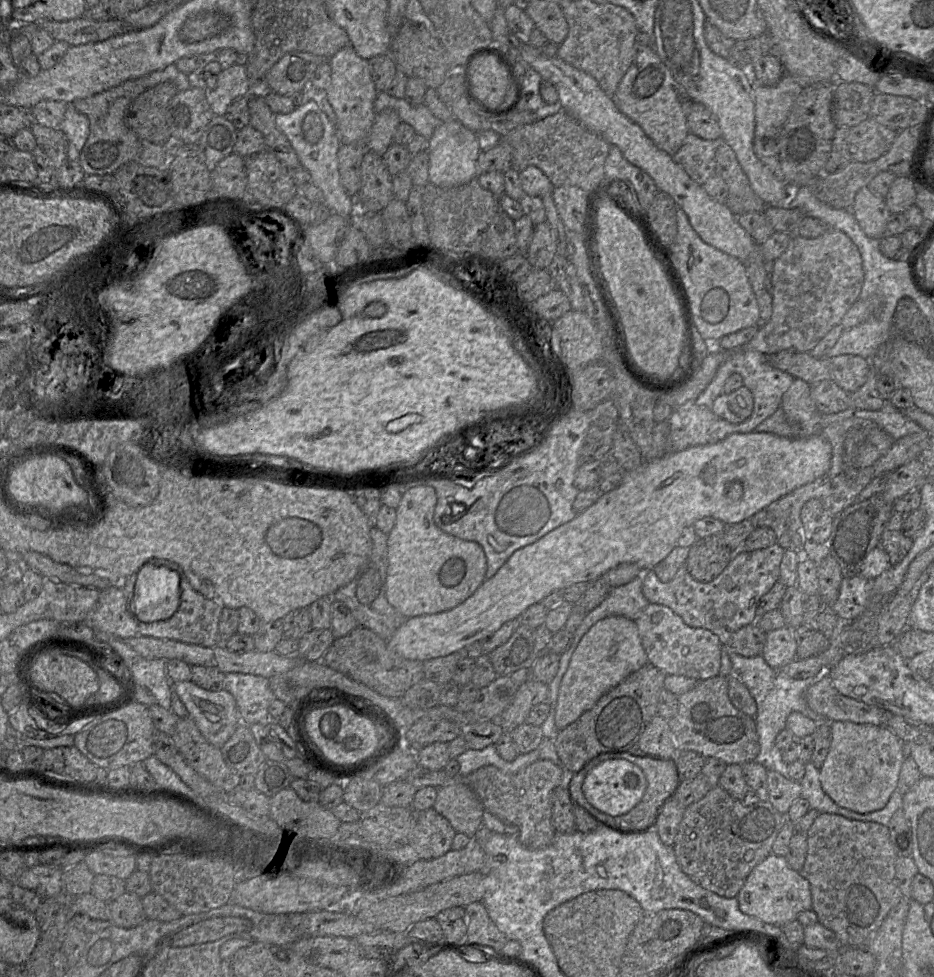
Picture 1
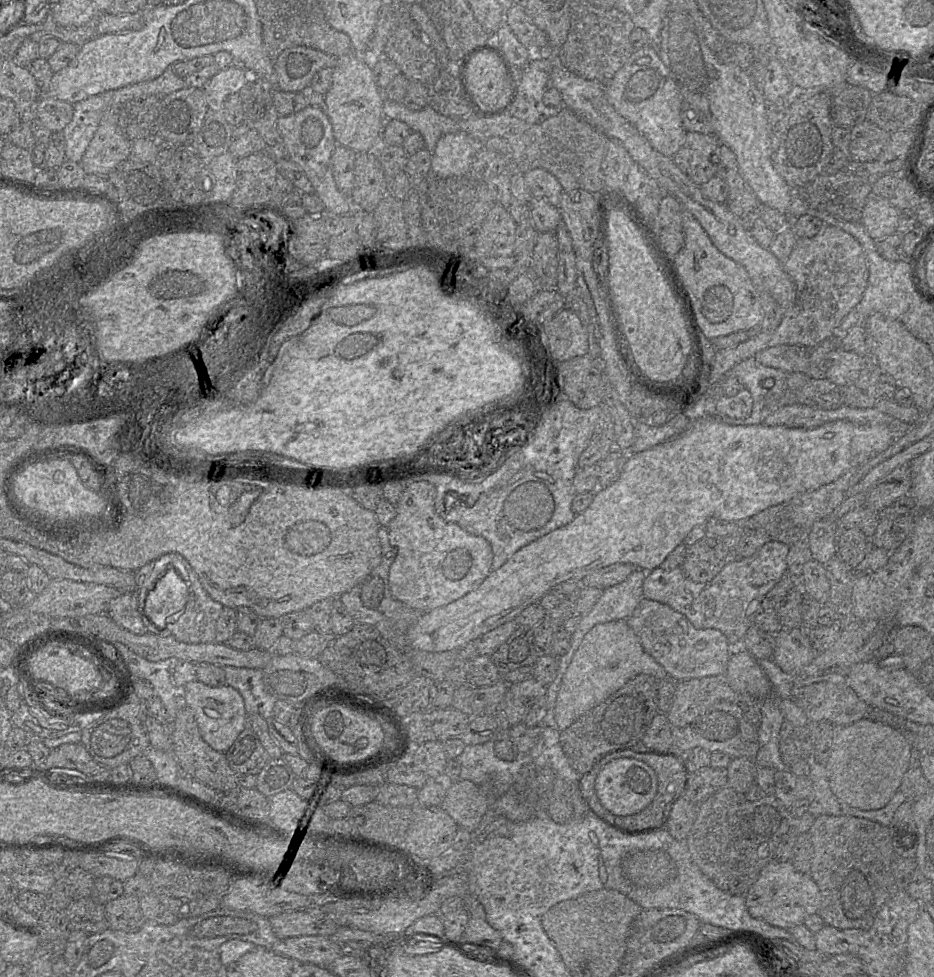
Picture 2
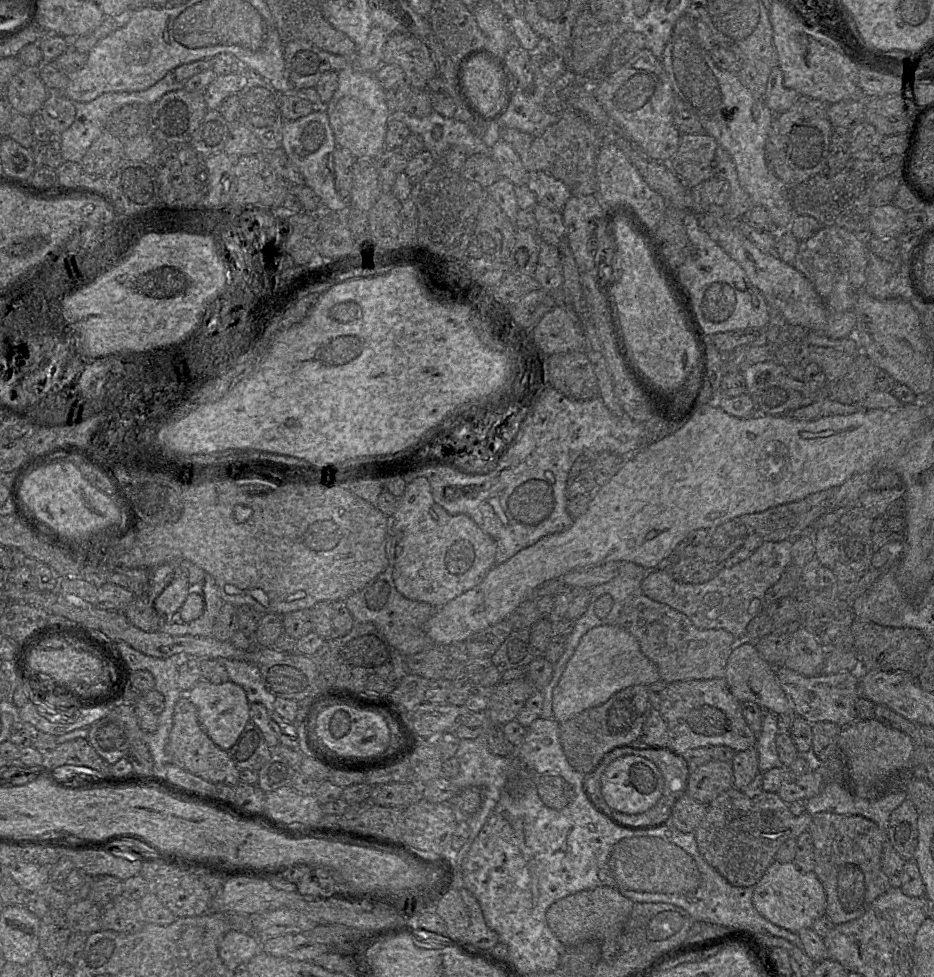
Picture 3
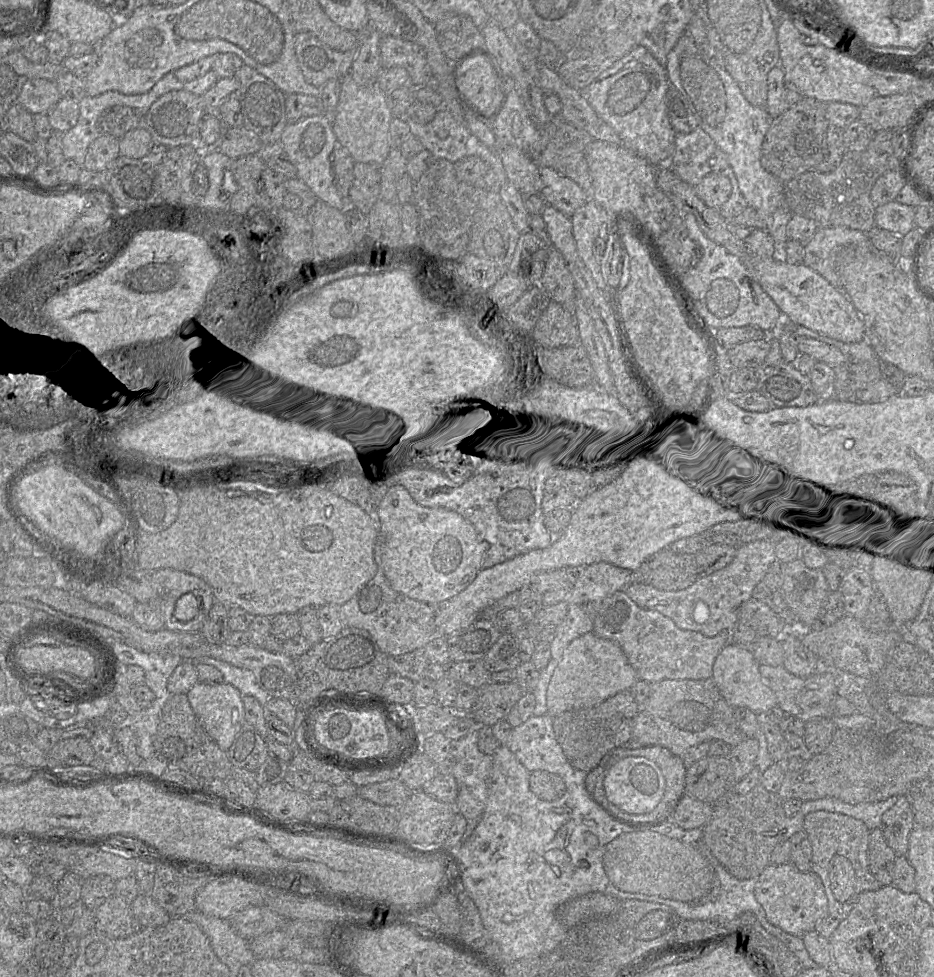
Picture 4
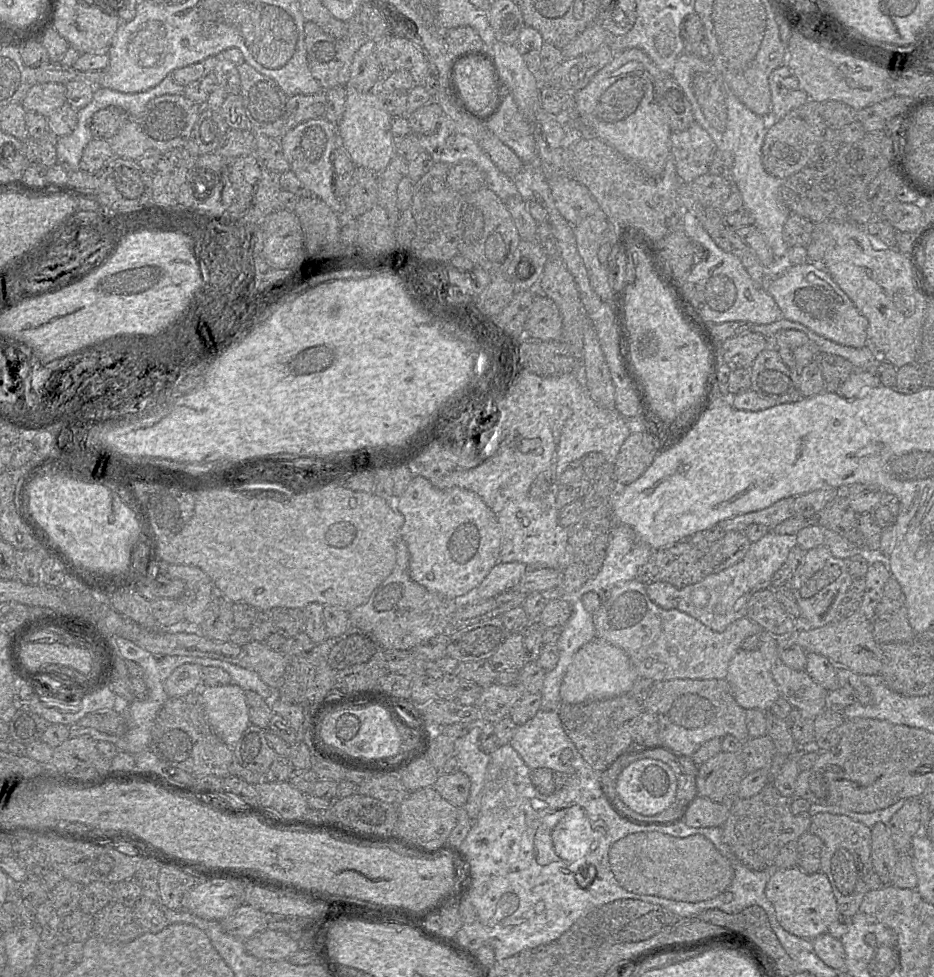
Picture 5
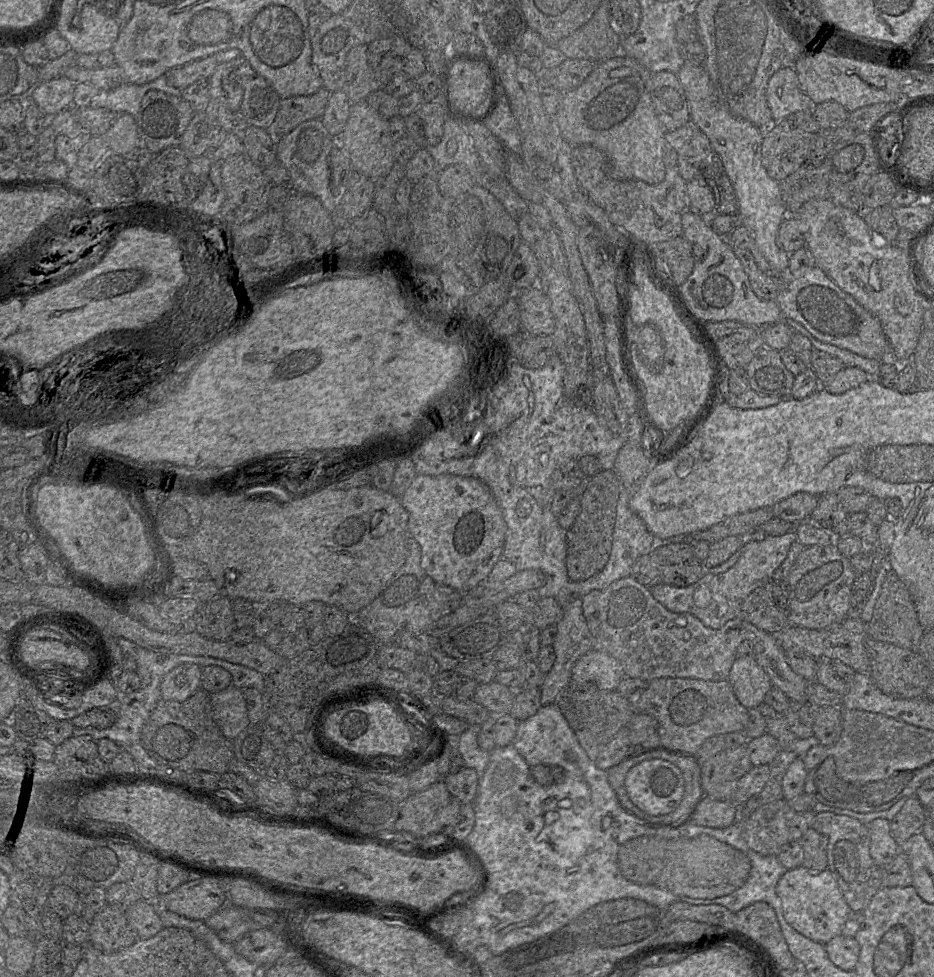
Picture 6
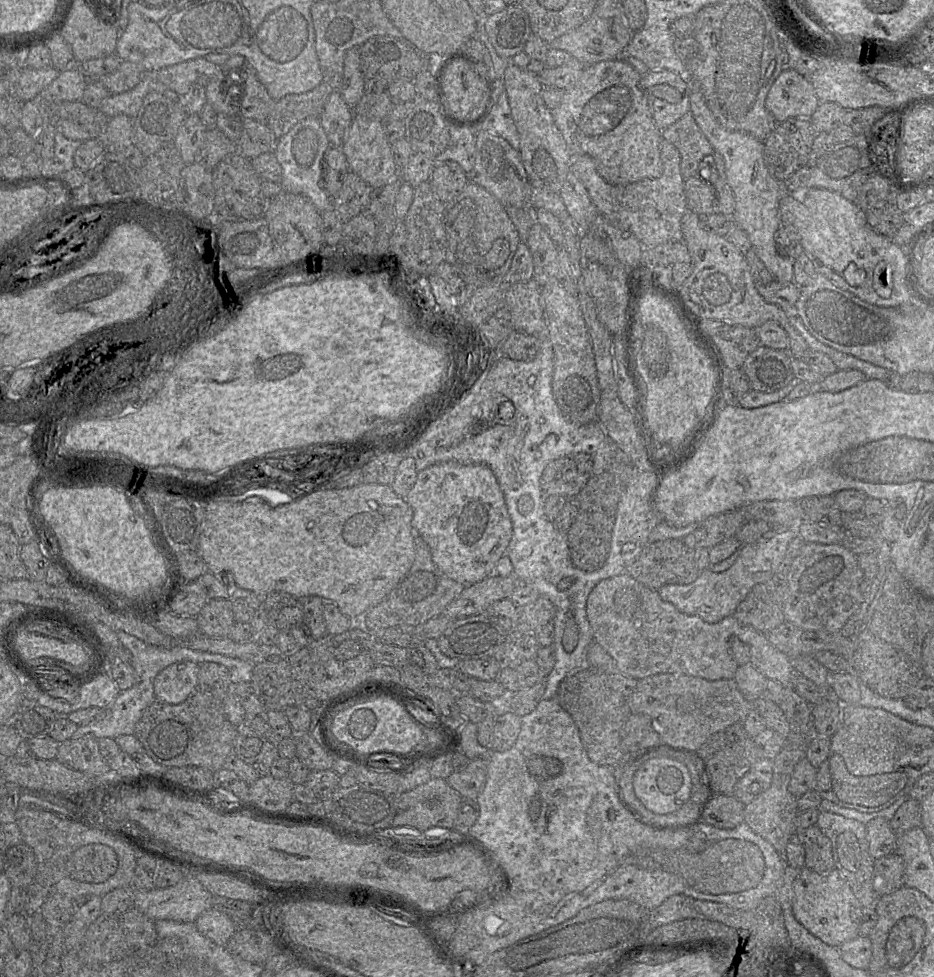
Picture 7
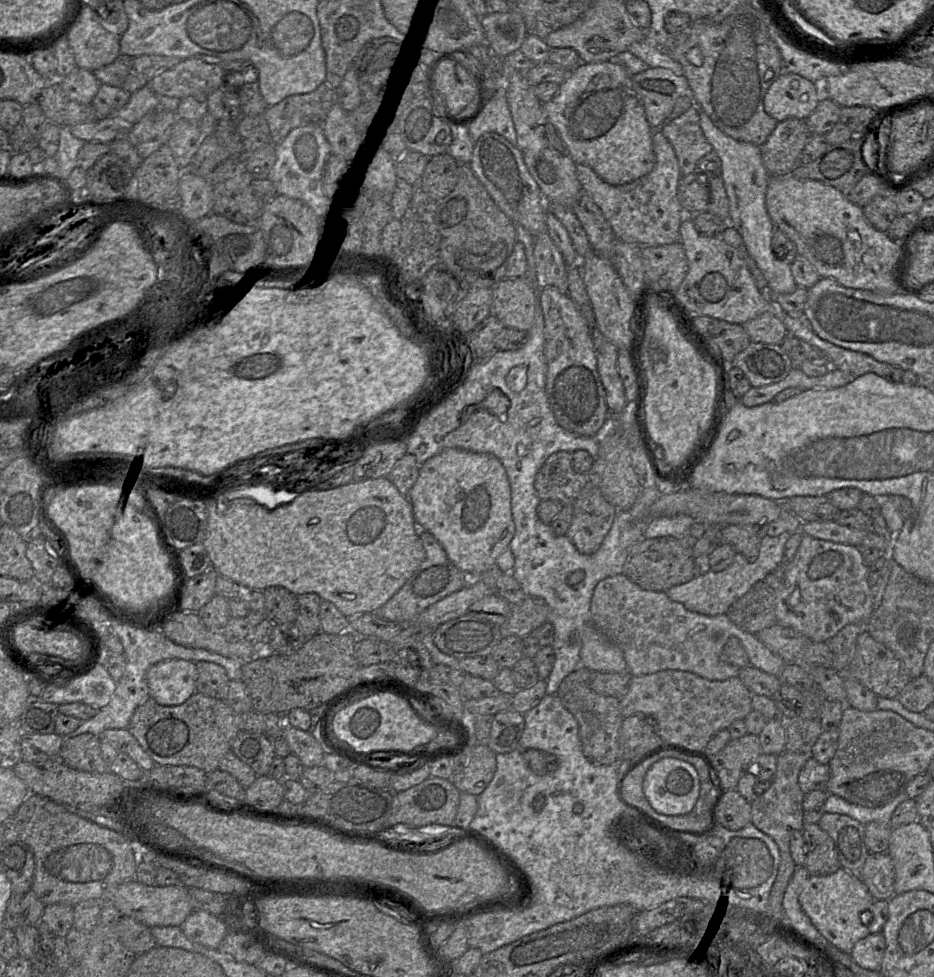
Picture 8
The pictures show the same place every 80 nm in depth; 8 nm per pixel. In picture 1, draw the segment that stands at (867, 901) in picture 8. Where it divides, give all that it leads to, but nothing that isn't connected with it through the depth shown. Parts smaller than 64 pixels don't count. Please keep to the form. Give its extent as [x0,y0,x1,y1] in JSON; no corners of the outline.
[736,853,812,927]

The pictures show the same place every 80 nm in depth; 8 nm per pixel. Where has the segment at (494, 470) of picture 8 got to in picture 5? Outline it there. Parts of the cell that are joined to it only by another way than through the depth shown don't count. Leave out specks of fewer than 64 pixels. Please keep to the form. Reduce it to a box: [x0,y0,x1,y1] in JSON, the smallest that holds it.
[395,476,501,604]

